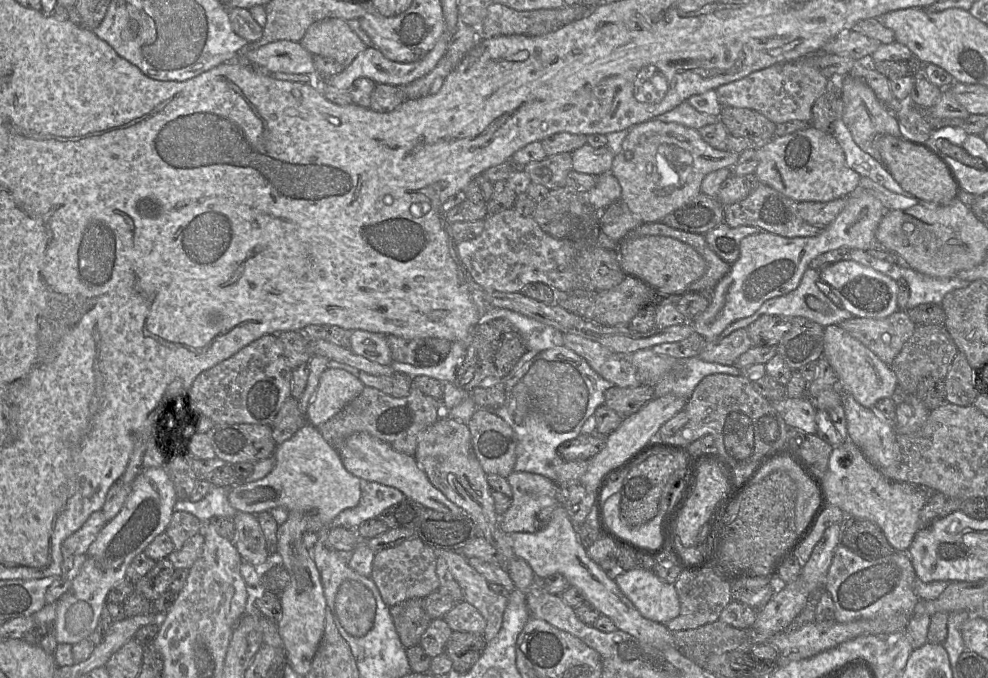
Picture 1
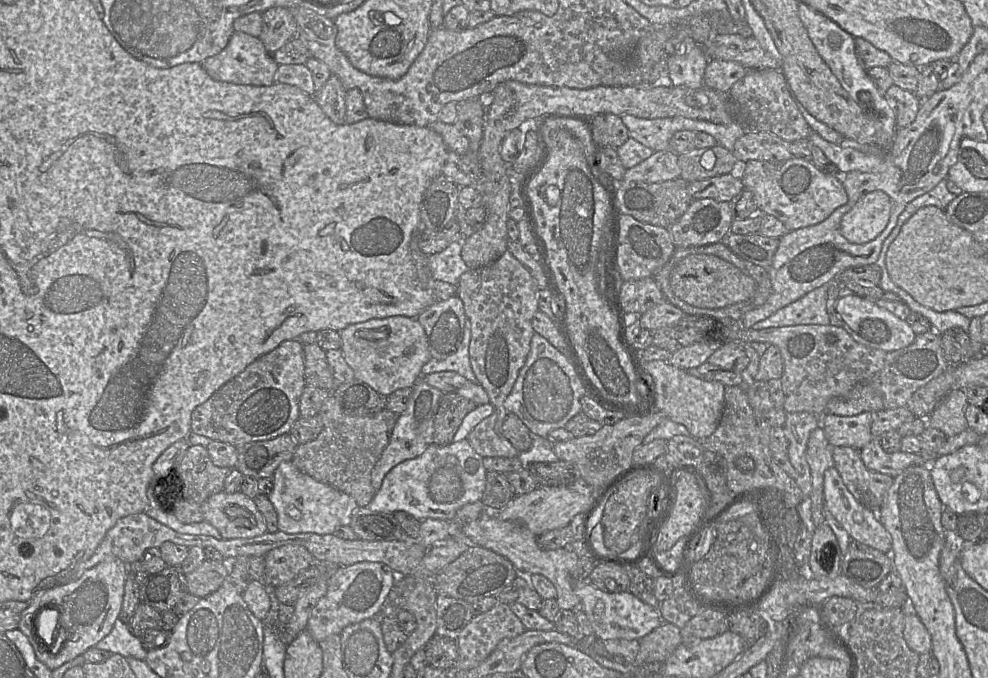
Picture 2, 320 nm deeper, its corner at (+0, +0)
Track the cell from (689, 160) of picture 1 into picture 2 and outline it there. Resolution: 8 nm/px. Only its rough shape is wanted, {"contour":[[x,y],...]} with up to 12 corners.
{"contour":[[810,159],[739,166],[759,213],[789,231],[848,201],[842,177]]}

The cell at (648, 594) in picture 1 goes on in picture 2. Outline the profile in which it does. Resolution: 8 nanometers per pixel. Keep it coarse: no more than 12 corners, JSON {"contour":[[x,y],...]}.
{"contour":[[576,584],[601,641],[640,640],[662,624],[632,593]]}

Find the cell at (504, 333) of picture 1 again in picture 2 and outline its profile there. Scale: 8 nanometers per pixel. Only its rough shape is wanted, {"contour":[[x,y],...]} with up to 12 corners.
{"contour":[[456,392],[443,393],[434,416],[432,443],[452,443],[476,407]]}

